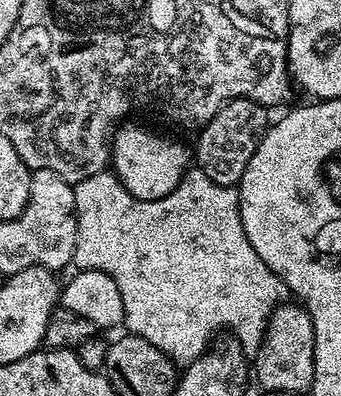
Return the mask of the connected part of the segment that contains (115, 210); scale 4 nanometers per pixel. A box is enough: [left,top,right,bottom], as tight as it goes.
[72,169,287,365]

